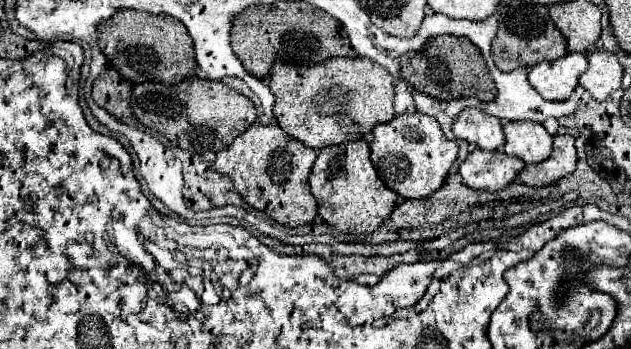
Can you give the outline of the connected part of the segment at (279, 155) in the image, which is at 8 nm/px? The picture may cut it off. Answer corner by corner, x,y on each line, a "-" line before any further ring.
250,125
238,135
228,149
216,153
212,167
232,179
244,201
272,217
276,223
286,227
300,227
312,223
316,217
316,199
310,193
308,175
314,165
318,151
302,145
294,137
286,135
278,125

